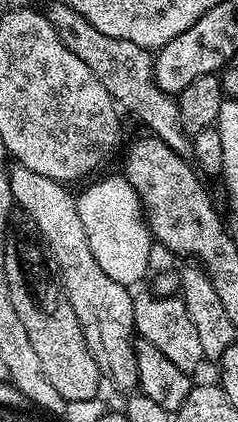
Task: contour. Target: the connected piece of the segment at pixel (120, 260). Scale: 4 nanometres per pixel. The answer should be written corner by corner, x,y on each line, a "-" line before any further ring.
124,175
107,176
77,198
88,244
103,272
121,286
132,287
145,274
153,249
152,234
141,209
141,199

